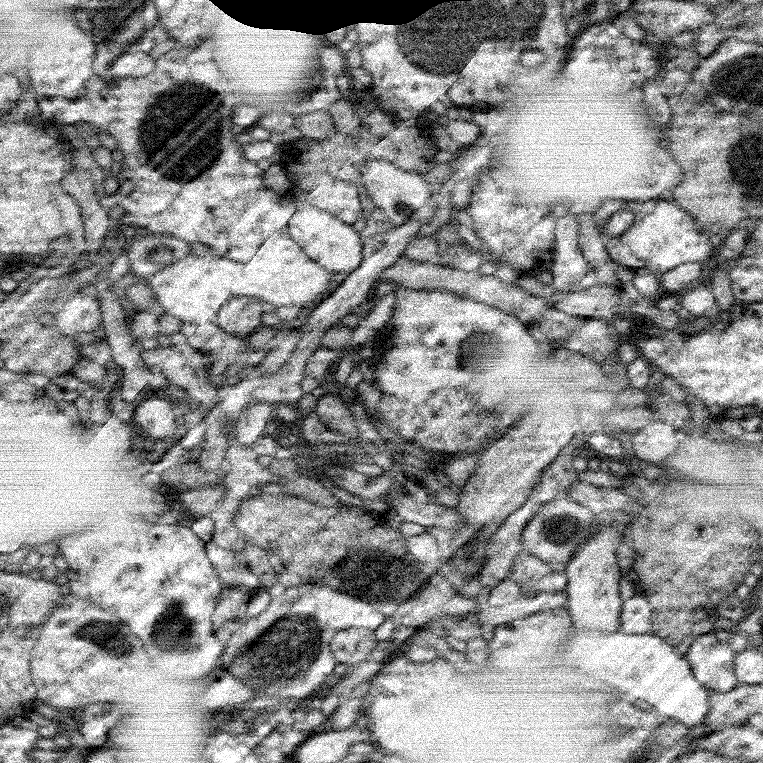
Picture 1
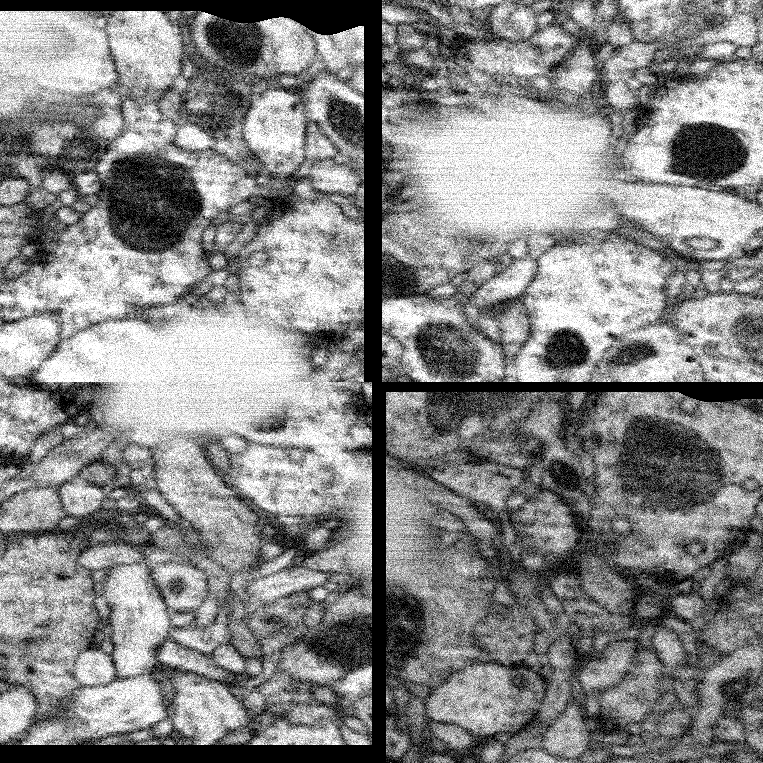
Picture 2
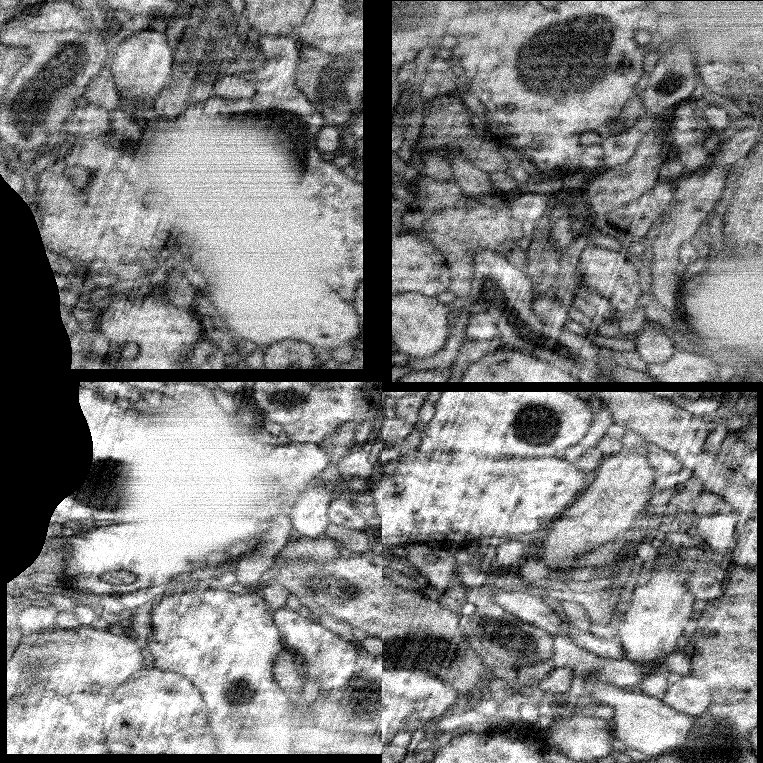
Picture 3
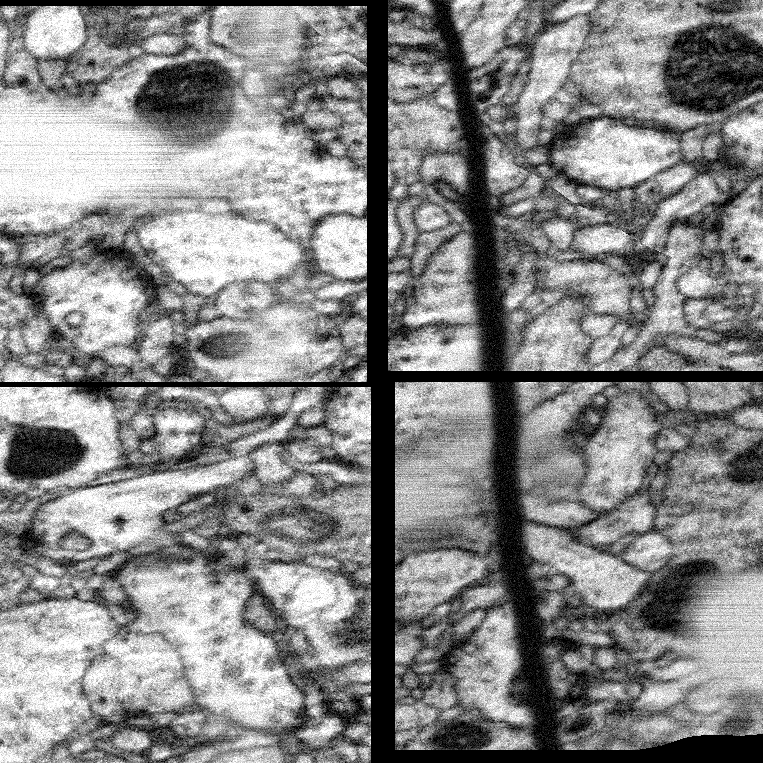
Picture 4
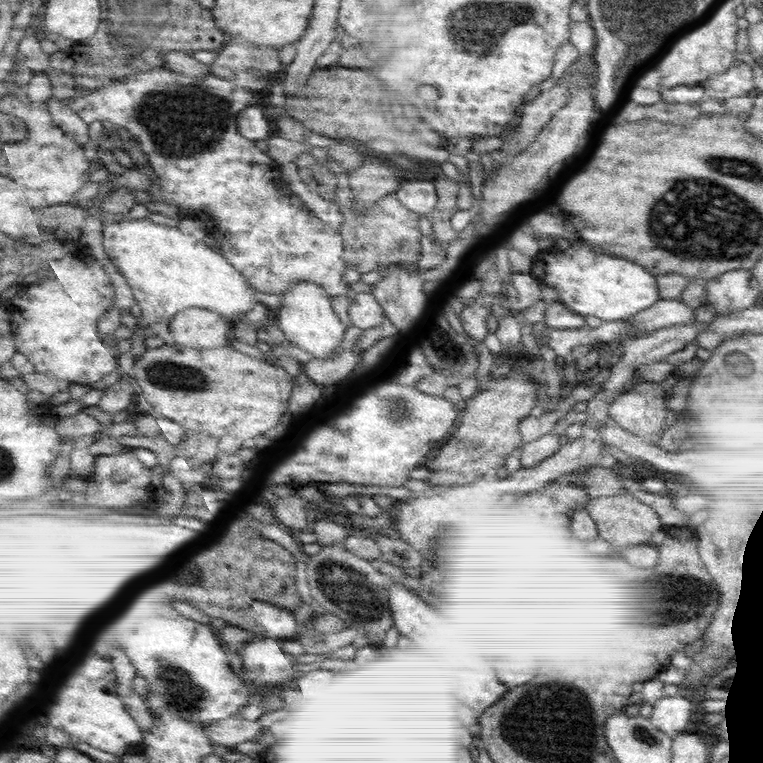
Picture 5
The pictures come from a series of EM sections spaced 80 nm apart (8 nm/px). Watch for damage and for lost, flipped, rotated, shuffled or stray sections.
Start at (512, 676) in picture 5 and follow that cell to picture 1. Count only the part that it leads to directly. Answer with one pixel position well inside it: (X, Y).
(637, 614)

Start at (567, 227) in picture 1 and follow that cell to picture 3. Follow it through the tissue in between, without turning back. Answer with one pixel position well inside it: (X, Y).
(654, 345)

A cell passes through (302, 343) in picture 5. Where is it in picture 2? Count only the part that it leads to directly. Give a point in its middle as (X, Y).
(16, 348)

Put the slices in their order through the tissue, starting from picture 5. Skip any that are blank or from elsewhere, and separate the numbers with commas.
5, 4, 3, 2, 1

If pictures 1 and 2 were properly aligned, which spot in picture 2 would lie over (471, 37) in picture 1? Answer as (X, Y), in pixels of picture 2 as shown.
(651, 475)

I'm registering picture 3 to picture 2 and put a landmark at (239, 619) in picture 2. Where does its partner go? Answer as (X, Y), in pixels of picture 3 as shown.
(550, 638)

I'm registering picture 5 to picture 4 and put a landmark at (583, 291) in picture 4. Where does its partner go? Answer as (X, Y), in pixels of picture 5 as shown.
(522, 390)

